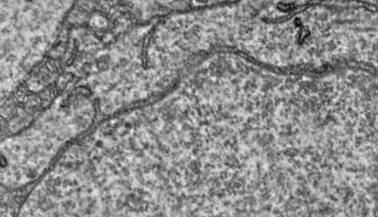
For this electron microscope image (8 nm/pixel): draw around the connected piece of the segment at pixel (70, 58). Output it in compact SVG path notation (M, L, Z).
M86 25L70 27L67 49L60 60L62 72L70 73L77 79L99 71L97 62L102 58L102 50L106 46L106 40L101 40Z

